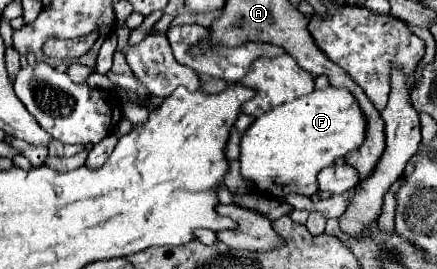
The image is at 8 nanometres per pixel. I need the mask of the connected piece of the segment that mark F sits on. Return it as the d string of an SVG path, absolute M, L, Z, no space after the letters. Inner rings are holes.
M327 87L321 91L313 91L309 95L297 97L285 105L273 107L269 113L257 117L241 137L241 177L249 181L255 191L265 197L285 199L287 193L299 193L311 197L317 193L317 173L335 163L337 157L345 157L347 151L361 147L365 139L365 115L357 105L357 99L347 89Z

